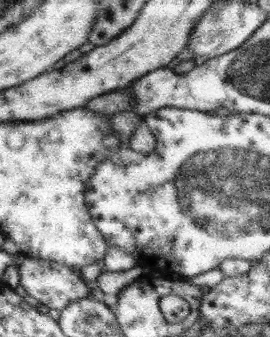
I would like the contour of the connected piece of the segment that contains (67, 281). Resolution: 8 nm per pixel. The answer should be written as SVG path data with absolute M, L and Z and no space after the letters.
M28 257L17 266L20 281L29 296L36 298L50 309L63 310L73 301L91 297L87 283L80 272L51 260Z

